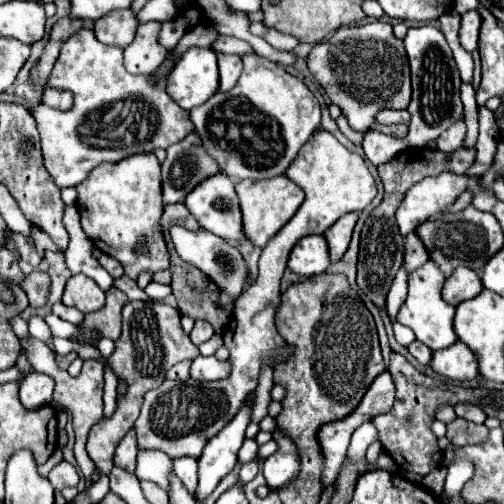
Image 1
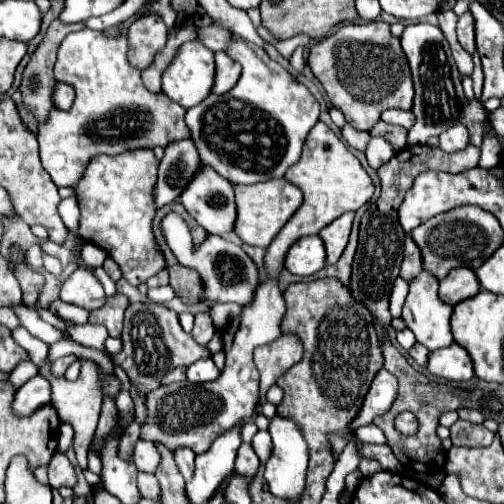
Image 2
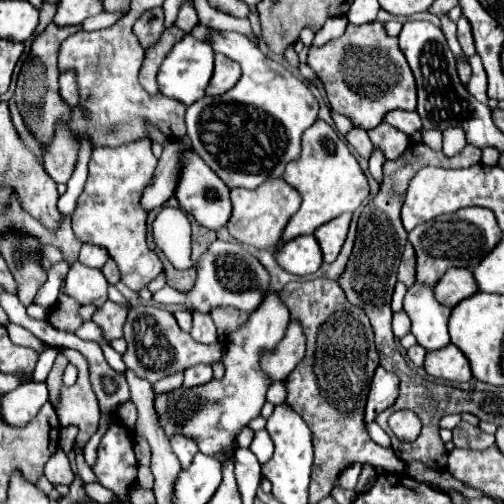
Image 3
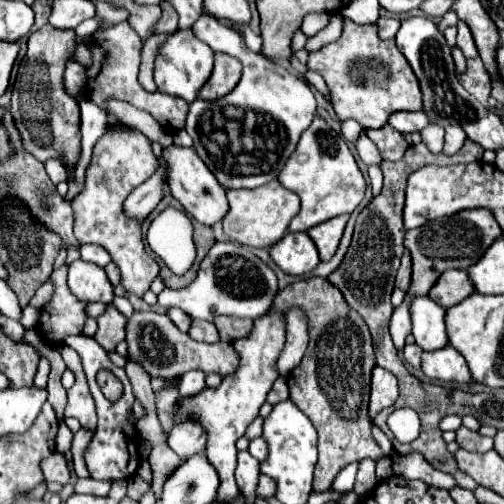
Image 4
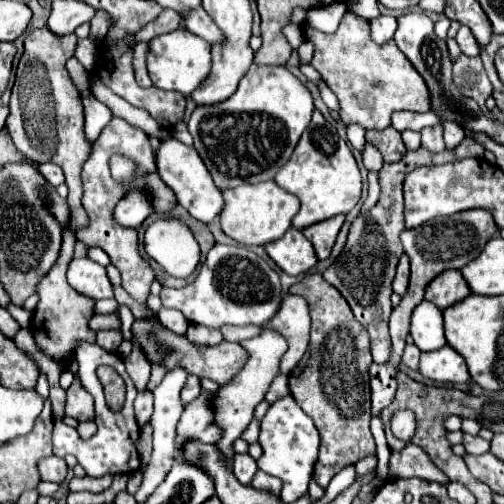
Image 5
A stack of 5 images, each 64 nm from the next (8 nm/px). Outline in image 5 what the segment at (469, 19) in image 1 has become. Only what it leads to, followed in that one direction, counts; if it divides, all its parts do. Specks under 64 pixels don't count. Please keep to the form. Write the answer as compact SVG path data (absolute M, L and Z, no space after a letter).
M460 26L458 34L456 34L456 42L462 50L464 56L478 56L480 54L480 48L478 48L478 42L474 40L472 32L466 28L466 26Z

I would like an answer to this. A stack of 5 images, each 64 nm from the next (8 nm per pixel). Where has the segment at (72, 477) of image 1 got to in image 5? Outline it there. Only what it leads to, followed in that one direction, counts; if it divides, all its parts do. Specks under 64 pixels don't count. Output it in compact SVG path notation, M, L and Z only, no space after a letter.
M48 456L44 460L40 460L38 464L38 470L40 470L40 476L42 480L48 480L48 482L58 482L62 484L66 474L68 474L68 466L62 458L58 456Z

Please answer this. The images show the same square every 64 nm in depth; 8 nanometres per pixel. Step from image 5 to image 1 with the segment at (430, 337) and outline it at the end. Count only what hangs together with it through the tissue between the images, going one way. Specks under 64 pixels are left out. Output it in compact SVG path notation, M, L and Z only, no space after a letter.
M428 260L424 266L410 272L410 276L408 276L408 296L406 296L406 300L404 300L404 304L400 306L400 312L398 312L398 322L408 326L416 334L416 340L426 344L434 352L448 348L458 340L454 326L452 326L456 308L442 300L444 282L446 282L444 272L436 266L436 262Z

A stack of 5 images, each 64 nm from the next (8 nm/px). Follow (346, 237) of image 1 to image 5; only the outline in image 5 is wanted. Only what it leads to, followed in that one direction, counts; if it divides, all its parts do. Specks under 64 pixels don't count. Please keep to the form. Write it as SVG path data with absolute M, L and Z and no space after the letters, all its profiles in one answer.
M340 214L336 218L328 218L320 224L312 224L308 228L304 228L304 236L308 236L308 240L312 242L312 246L316 248L316 254L318 254L318 260L326 260L332 252L332 246L336 242L336 236L344 224L346 216Z

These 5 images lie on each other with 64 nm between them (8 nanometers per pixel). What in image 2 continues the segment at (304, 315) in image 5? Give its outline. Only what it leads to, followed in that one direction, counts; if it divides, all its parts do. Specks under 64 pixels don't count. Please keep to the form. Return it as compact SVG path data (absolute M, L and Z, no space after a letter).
M282 336L276 342L258 347L254 351L254 362L260 375L260 403L254 416L262 412L262 404L266 402L268 388L276 382L280 372L286 372L290 364L296 364L302 356L302 344L296 336Z

